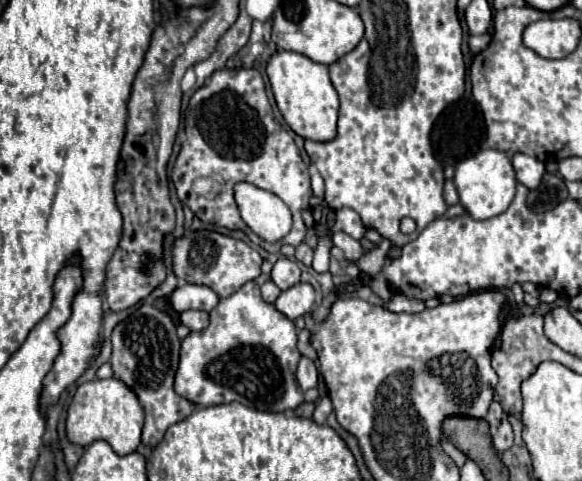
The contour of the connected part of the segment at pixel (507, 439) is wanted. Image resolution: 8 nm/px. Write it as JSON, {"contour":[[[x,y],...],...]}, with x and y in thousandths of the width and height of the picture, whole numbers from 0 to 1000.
{"contour":[[[871,869],[861,873],[861,881],[854,890],[854,902],[847,906],[847,927],[851,927],[854,940],[864,940],[875,927],[881,927],[881,894],[878,894],[878,881],[875,881]]]}

